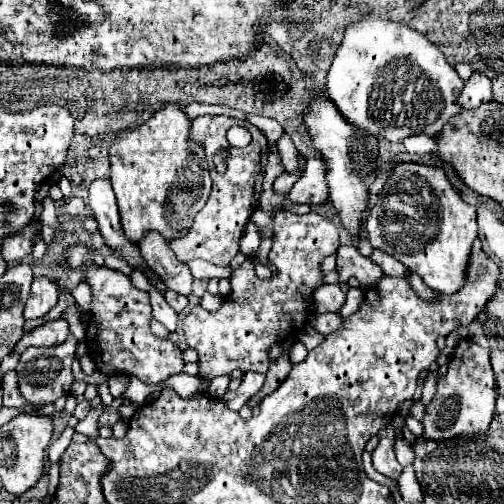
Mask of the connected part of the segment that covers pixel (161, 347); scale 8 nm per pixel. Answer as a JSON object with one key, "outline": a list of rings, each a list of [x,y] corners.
{"outline":[[[91,267],[87,271],[87,283],[91,285],[93,293],[93,315],[87,327],[87,347],[89,357],[95,361],[101,373],[131,373],[143,383],[157,385],[183,371],[185,363],[179,345],[155,337],[149,329],[151,305],[147,291],[135,289],[127,275],[109,267]]]}

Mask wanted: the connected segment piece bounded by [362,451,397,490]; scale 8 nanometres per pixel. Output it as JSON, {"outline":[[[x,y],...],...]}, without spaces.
{"outline":[[[367,451],[363,452],[362,460],[363,460],[363,466],[365,469],[365,473],[367,473],[367,476],[370,479],[373,479],[374,481],[377,481],[378,483],[381,483],[383,485],[387,485],[391,490],[394,489],[397,481],[391,478],[387,478],[384,475],[380,474],[379,472],[375,471],[372,465],[372,457],[369,452]]]}

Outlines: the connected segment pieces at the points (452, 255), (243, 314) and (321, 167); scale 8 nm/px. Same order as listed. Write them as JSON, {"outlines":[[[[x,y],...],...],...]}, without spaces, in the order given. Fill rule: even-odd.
{"outlines":[[[[399,163],[389,173],[383,189],[379,191],[377,203],[369,209],[365,229],[369,233],[369,241],[375,249],[381,249],[381,251],[393,255],[395,259],[399,259],[413,273],[417,273],[429,289],[439,291],[439,293],[455,293],[463,285],[469,253],[471,253],[473,241],[477,237],[475,217],[477,217],[475,207],[461,199],[461,195],[451,185],[443,167],[421,165],[421,163]]],[[[279,211],[273,217],[275,243],[269,251],[269,263],[275,267],[271,279],[259,279],[253,263],[245,261],[231,277],[231,293],[223,299],[217,311],[191,309],[183,319],[185,341],[197,351],[199,375],[211,381],[217,375],[231,375],[231,371],[267,373],[271,359],[269,347],[289,337],[297,337],[311,319],[313,293],[325,285],[321,263],[339,247],[337,227],[315,213],[293,215]]],[[[307,159],[305,175],[297,179],[293,189],[285,195],[291,203],[309,203],[317,205],[327,199],[327,165],[323,159]]]]}

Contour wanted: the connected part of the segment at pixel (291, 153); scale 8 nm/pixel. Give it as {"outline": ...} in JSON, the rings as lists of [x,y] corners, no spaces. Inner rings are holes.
{"outline":[[[283,135],[277,143],[277,149],[279,149],[279,157],[281,157],[281,163],[283,163],[283,169],[285,173],[291,173],[291,175],[297,175],[301,173],[301,165],[299,165],[299,149],[293,145],[291,137],[289,135]]]}

